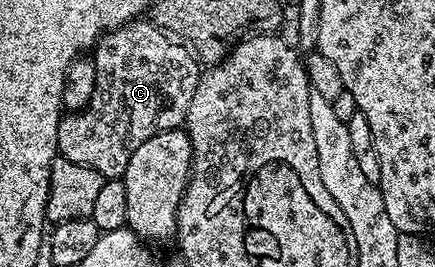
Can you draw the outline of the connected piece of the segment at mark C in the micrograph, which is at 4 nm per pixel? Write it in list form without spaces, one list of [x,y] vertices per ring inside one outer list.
[[[150,21],[118,27],[110,39],[93,55],[97,69],[93,101],[83,111],[64,114],[57,129],[58,154],[97,169],[104,180],[122,179],[129,157],[149,137],[184,126],[201,74],[200,60],[191,48]]]

